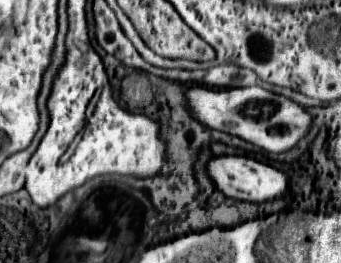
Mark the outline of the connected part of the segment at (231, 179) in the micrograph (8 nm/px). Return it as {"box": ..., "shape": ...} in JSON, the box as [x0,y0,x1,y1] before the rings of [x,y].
{"box":[208,156,288,202],"shape":[[[220,156],[220,158],[214,158],[208,164],[208,172],[210,172],[210,178],[216,182],[216,188],[222,190],[228,198],[234,198],[234,200],[268,202],[268,200],[280,198],[284,194],[284,190],[288,188],[286,174],[282,174],[280,170],[276,170],[268,164],[246,158],[246,156]]]}

